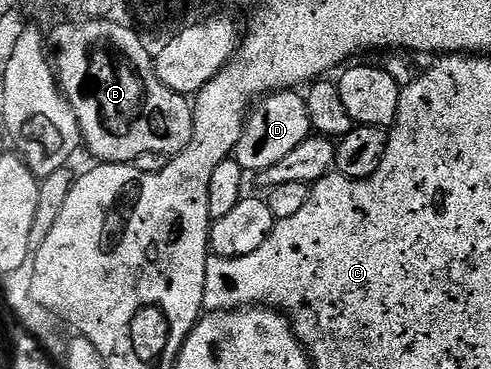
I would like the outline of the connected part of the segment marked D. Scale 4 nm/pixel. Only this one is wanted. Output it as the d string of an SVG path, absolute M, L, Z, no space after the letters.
M295 90L277 91L264 96L253 106L248 120L244 122L244 132L236 146L234 157L246 173L259 173L278 165L282 157L294 153L302 141L313 134L310 113L306 113L303 94Z

